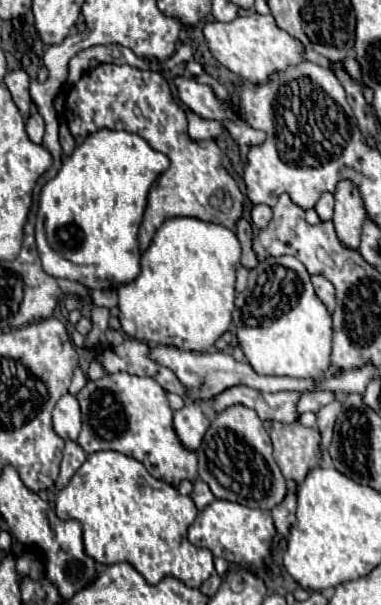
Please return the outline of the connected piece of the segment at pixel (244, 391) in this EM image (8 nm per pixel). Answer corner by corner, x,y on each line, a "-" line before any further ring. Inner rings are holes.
234,385
234,389
226,389
226,393
220,393
212,401
212,409
216,413
224,411
230,405
242,403
258,413
258,417
264,421
280,421
280,423
292,423
296,421
296,401
300,393
294,391
280,391
280,393
262,393
256,389
250,389
246,385

